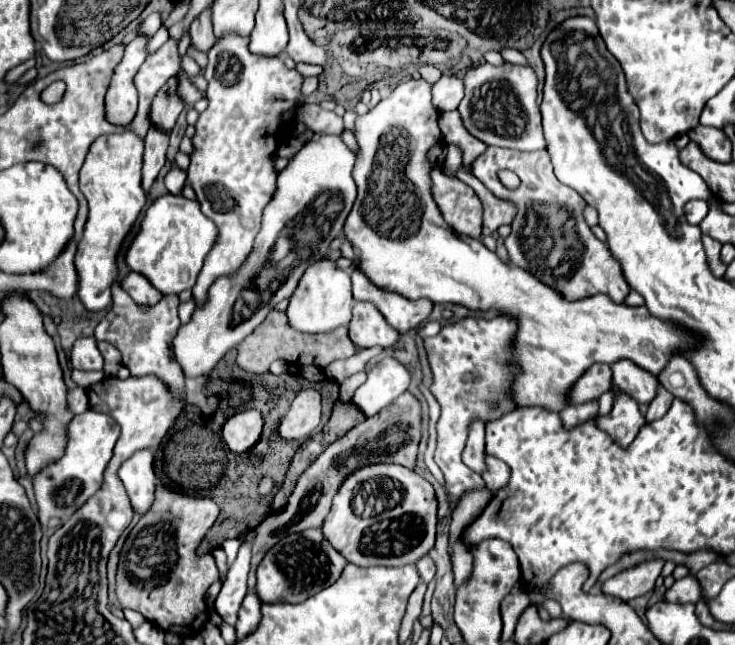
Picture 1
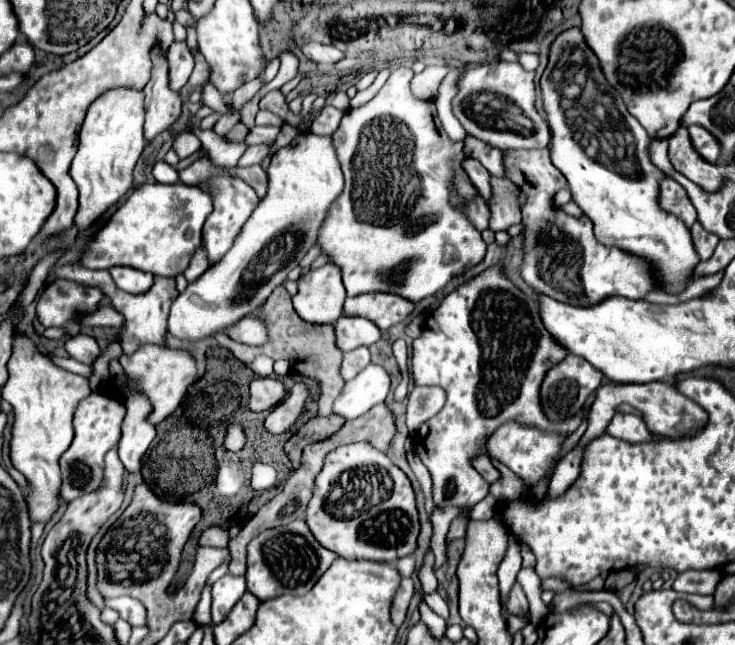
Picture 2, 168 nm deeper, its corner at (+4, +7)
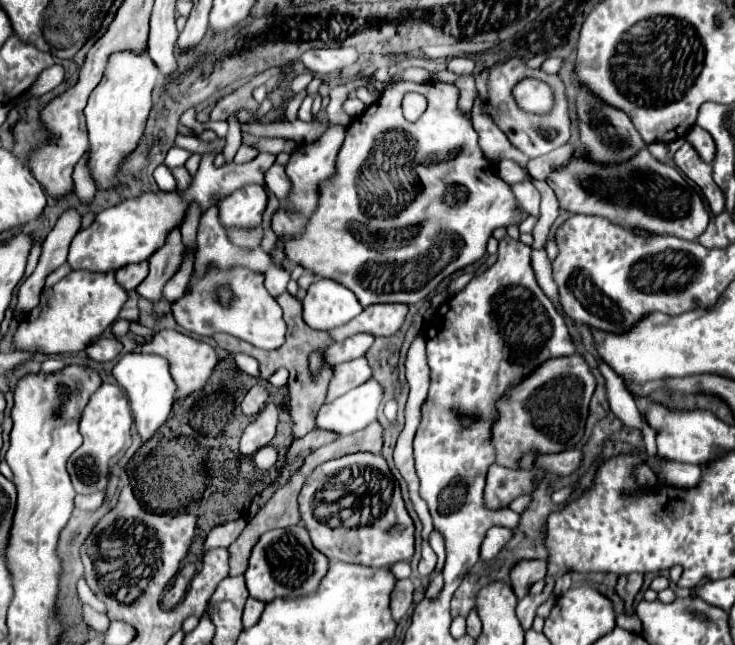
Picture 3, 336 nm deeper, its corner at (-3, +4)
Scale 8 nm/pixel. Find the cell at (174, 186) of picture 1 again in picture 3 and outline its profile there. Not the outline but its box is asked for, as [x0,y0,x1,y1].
[154,164,176,192]

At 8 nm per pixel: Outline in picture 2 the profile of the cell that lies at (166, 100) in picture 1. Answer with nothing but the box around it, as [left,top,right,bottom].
[167,41,193,91]

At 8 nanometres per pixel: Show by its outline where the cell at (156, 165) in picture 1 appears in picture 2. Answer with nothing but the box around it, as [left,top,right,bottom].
[143,49,182,143]

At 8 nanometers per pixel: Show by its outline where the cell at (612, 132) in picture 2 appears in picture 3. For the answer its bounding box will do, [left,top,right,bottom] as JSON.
[578,88,644,162]

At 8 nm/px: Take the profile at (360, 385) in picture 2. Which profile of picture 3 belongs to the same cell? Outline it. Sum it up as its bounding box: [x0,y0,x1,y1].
[316,378,382,436]

